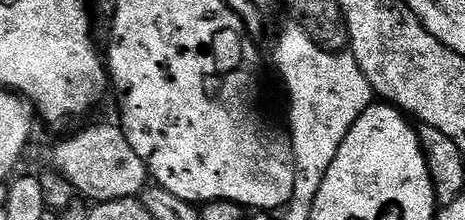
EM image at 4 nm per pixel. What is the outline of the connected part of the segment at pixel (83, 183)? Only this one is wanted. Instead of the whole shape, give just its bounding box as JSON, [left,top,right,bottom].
[40,124,150,204]

